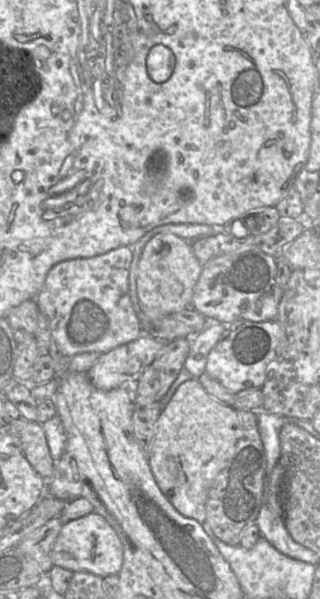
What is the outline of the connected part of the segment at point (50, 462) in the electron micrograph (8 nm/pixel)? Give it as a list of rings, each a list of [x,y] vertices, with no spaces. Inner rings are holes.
[[[26,422],[20,435],[22,453],[33,469],[46,481],[54,474],[55,462],[50,455],[50,450],[39,422]]]

